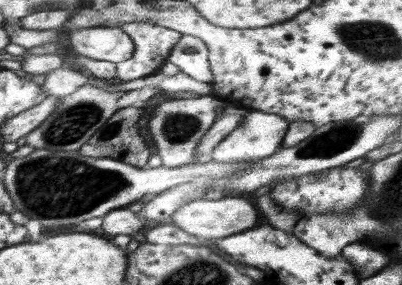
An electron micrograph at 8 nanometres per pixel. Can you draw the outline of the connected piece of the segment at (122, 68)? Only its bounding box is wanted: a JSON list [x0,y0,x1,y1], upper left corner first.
[115,21,182,82]

